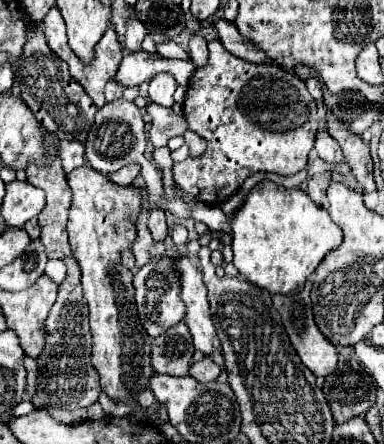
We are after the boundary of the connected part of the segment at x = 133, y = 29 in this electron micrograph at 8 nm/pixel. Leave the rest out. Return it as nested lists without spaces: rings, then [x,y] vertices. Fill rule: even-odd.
[[[127,20],[127,34],[125,34],[125,48],[129,52],[139,52],[141,50],[141,42],[145,38],[147,30],[139,20]]]

